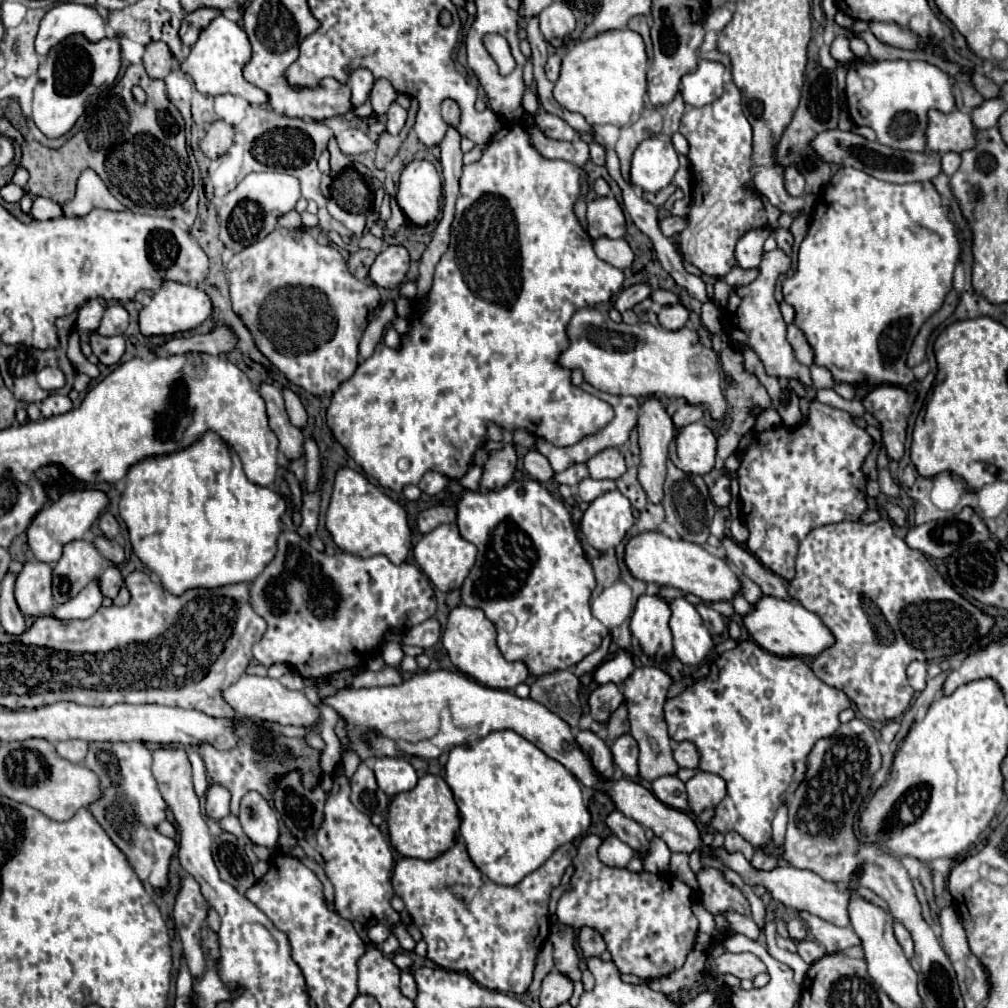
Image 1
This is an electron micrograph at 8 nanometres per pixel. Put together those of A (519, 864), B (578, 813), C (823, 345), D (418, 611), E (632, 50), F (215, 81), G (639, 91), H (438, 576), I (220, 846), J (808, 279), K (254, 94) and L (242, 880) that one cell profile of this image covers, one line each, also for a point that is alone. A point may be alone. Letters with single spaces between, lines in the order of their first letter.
A B
C J
D
E G
F K
H
I L

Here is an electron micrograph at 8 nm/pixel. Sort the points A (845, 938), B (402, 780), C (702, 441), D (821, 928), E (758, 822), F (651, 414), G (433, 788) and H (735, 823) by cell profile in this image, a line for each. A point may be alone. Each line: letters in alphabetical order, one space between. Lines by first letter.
A D
B
C
E H
F
G

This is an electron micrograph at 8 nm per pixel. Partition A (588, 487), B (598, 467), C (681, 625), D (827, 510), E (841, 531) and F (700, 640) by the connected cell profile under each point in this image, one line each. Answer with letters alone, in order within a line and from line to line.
A
B
C F
D
E

